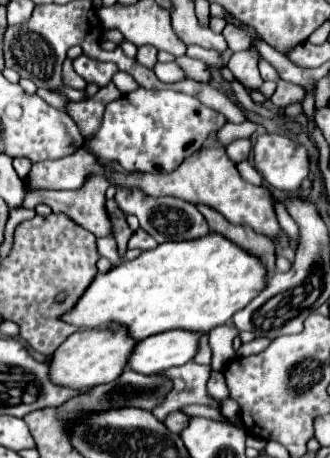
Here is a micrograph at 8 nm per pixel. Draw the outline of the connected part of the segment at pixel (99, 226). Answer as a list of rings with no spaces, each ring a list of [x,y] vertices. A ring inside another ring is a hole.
[[[90,178],[86,182],[86,186],[82,186],[80,190],[34,190],[34,194],[30,194],[30,190],[26,190],[26,180],[24,180],[26,202],[22,202],[22,206],[24,208],[34,208],[36,204],[44,202],[54,212],[68,214],[76,224],[90,230],[96,238],[106,238],[106,236],[112,236],[112,222],[110,222],[110,216],[108,216],[108,210],[106,210],[106,188],[108,186],[110,184],[102,178]]]

